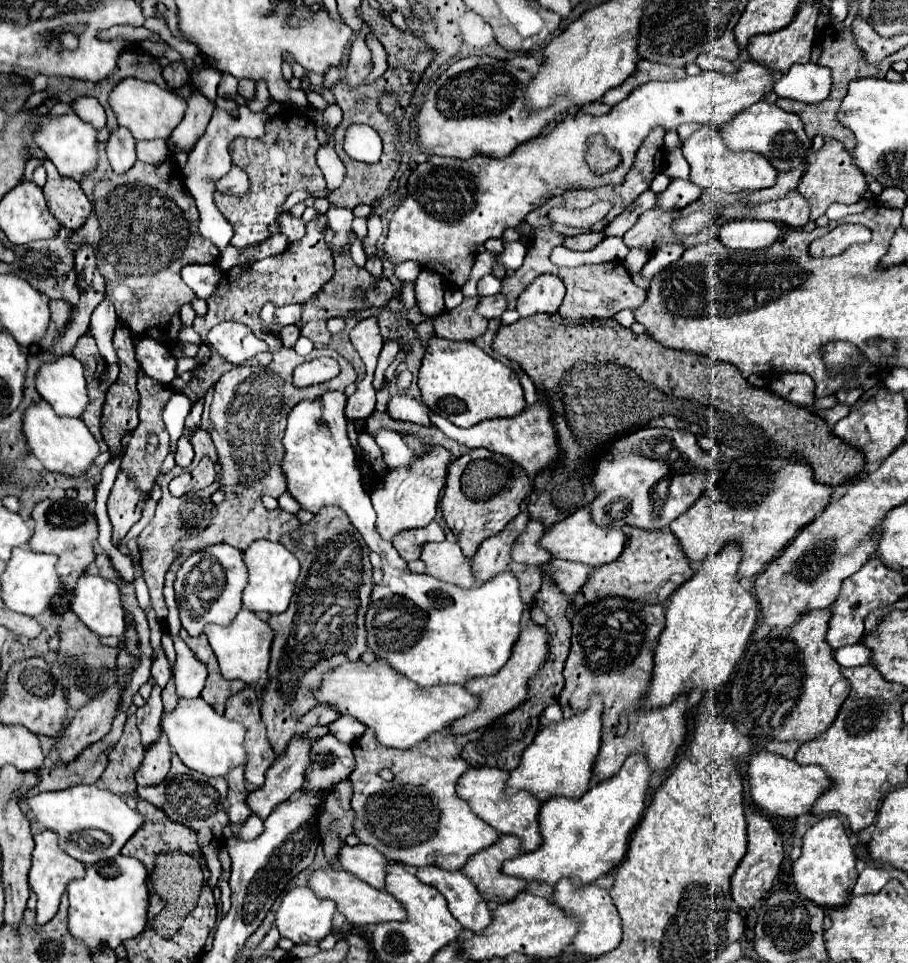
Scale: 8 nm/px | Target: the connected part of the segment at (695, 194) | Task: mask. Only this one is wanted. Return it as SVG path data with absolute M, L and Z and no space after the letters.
M673 179L671 185L667 187L667 191L657 195L657 207L665 209L665 211L683 209L689 203L697 201L701 197L701 193L703 193L703 189L697 187L689 179Z

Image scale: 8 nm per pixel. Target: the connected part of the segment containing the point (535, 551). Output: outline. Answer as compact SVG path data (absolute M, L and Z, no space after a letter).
M529 521L529 527L521 537L517 537L517 543L513 545L513 561L529 563L529 565L543 565L549 561L549 553L543 551L539 545L543 535L543 525L537 521Z

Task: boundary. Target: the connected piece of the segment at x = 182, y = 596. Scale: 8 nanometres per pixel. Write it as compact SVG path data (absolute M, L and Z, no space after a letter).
M211 545L209 549L191 555L175 579L175 599L181 611L181 625L189 635L201 635L207 623L227 625L239 613L241 591L247 583L247 567L243 563L243 553L229 545Z

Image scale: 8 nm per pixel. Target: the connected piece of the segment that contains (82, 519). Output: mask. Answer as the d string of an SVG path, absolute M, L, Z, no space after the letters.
M63 497L59 501L45 499L35 505L33 523L35 523L35 533L29 541L29 547L33 551L59 555L57 573L61 577L73 575L73 573L83 575L87 567L95 561L95 541L97 541L99 529L97 529L97 519L87 505L69 497Z

